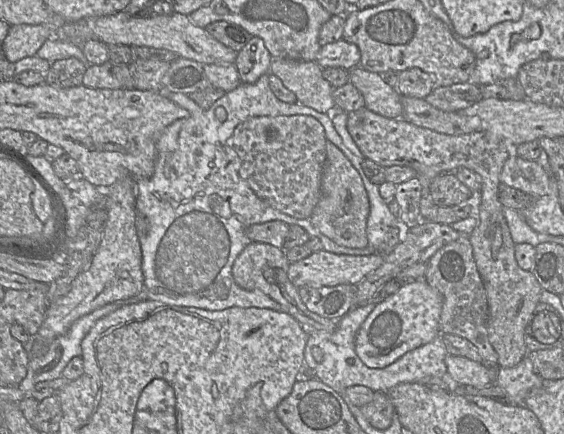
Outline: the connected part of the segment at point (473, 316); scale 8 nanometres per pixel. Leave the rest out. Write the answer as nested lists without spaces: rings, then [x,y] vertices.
[[[469,235],[440,248],[427,262],[424,280],[443,297],[440,315],[442,334],[453,334],[473,343],[481,355],[482,363],[495,367],[498,354],[488,338],[489,305],[483,280],[478,272]]]

